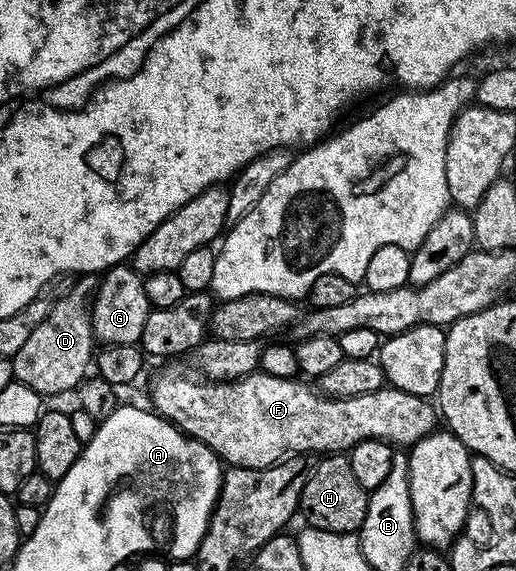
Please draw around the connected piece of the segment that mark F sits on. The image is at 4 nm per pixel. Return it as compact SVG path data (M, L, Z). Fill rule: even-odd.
M174 371L156 376L150 387L153 410L163 419L169 419L178 430L185 431L191 439L199 439L211 447L230 467L271 467L291 453L346 453L365 439L382 439L395 448L409 449L424 436L431 435L440 423L439 412L429 398L404 393L389 385L383 385L376 393L364 393L360 397L331 399L312 389L309 382L298 383L297 378L285 379L255 373L229 381L198 379L177 375Z

